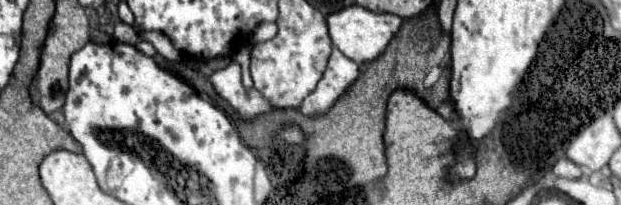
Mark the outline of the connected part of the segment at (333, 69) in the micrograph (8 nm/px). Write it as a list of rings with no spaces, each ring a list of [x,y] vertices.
[[[333,48],[327,70],[317,88],[305,96],[299,110],[305,116],[325,116],[337,98],[359,78],[359,64]]]

